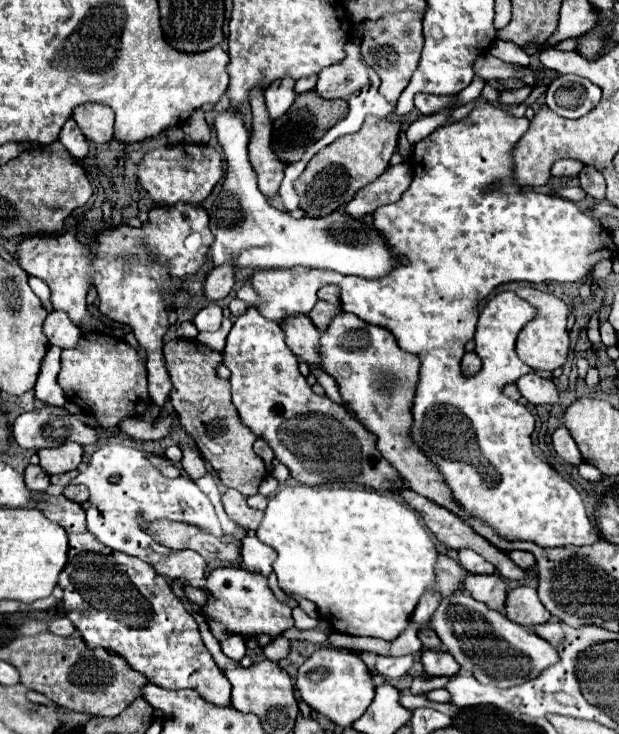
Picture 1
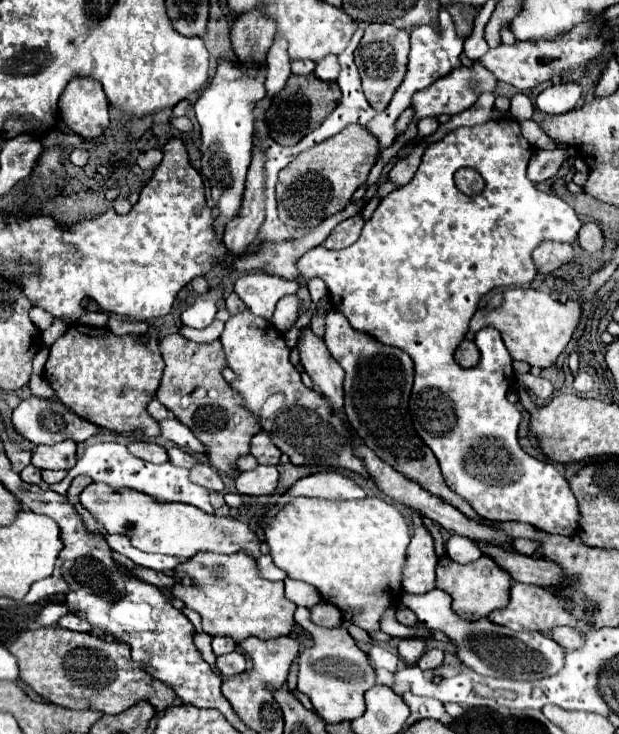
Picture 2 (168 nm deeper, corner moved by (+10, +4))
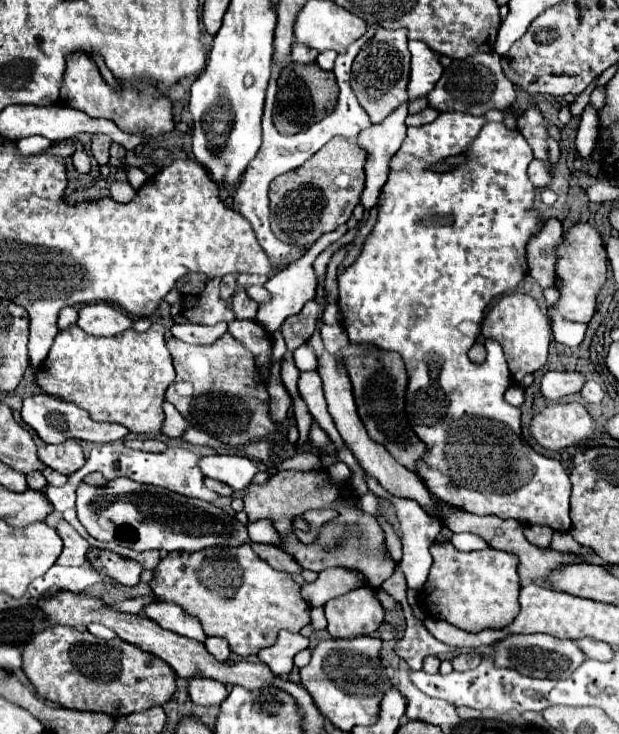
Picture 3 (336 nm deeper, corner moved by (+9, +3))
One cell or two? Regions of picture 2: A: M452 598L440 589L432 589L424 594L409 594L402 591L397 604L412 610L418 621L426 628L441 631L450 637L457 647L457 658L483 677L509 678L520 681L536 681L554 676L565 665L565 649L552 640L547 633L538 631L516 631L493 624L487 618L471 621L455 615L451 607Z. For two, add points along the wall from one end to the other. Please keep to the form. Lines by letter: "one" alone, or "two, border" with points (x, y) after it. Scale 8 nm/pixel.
A: one

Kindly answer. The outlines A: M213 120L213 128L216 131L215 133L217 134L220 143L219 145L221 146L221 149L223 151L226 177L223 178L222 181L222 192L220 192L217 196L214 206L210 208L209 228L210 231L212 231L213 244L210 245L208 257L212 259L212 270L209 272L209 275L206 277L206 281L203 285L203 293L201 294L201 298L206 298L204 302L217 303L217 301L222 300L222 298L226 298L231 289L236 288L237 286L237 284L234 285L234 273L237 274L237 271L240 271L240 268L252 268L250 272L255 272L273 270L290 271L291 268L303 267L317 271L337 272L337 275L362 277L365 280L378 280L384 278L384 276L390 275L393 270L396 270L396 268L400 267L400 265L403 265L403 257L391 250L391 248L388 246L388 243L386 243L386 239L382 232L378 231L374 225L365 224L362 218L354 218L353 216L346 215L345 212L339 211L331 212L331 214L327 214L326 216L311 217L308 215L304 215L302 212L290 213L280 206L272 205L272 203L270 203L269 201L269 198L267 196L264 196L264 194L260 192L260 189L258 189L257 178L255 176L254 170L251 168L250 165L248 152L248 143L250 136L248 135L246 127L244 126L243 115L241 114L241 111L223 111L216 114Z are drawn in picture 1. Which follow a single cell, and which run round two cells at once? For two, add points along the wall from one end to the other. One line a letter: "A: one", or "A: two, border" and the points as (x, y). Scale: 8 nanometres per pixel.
A: two, border (212, 269), (223, 264), (231, 264), (236, 271)

